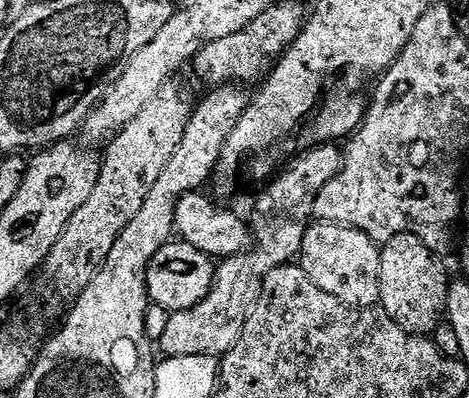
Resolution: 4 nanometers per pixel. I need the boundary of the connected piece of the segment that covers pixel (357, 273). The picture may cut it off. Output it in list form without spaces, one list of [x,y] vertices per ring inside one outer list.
[[[313,222],[304,235],[300,246],[298,265],[318,285],[318,289],[326,289],[330,297],[338,297],[347,307],[375,308],[380,301],[380,247],[366,233],[353,227],[338,229],[338,223]]]

